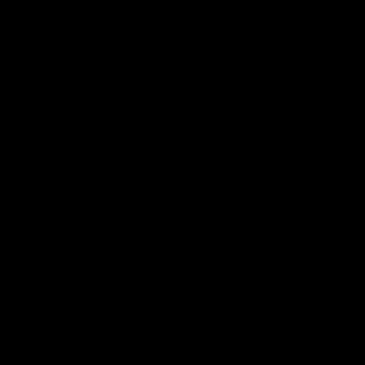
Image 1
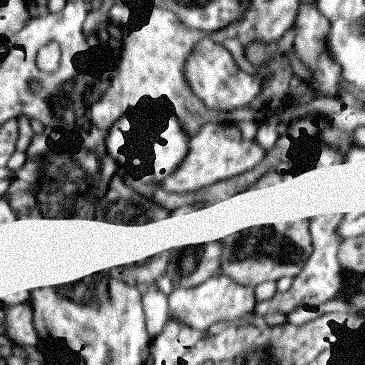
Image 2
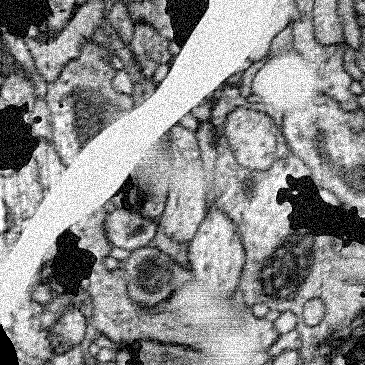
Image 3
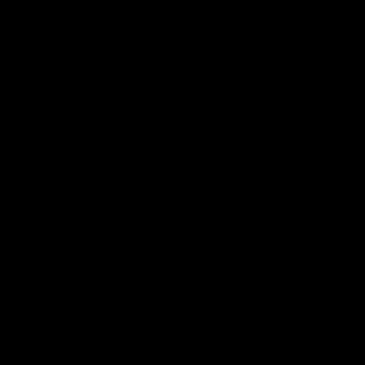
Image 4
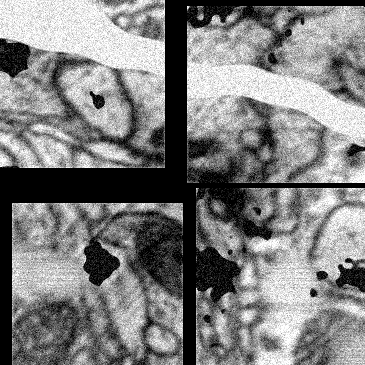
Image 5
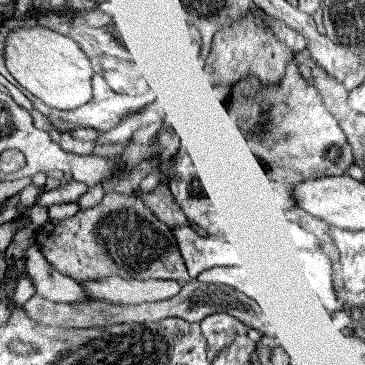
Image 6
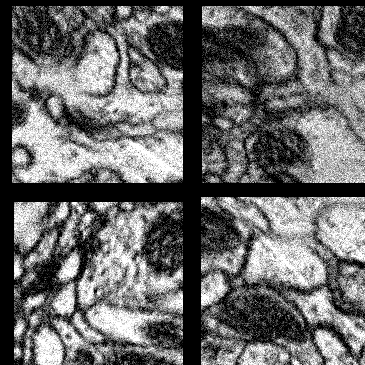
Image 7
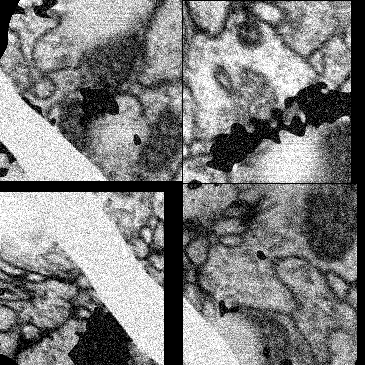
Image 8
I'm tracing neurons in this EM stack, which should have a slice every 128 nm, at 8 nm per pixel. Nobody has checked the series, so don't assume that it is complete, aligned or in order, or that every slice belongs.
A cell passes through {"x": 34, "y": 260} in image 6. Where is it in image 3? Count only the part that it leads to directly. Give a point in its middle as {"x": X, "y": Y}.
{"x": 49, "y": 56}

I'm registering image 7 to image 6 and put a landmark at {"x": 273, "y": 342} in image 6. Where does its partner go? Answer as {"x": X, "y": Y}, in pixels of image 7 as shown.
{"x": 310, "y": 357}

